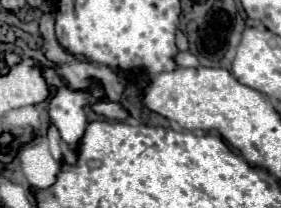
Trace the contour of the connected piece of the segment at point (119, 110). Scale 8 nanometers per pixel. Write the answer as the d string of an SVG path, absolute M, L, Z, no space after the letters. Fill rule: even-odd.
M45 70L45 72L43 72L43 78L47 80L49 86L55 88L55 94L49 98L49 116L51 116L53 124L59 128L61 140L63 140L73 152L77 150L77 142L81 140L81 136L83 136L83 132L85 132L87 124L89 124L89 122L87 122L87 116L85 116L85 108L89 108L89 110L93 110L93 112L97 112L97 114L104 115L110 119L129 120L129 112L127 112L119 102L103 100L103 98L105 98L105 92L103 92L103 88L101 88L97 82L91 84L89 88L85 88L85 90L73 90L65 80L61 80L61 78L57 76L55 70Z

